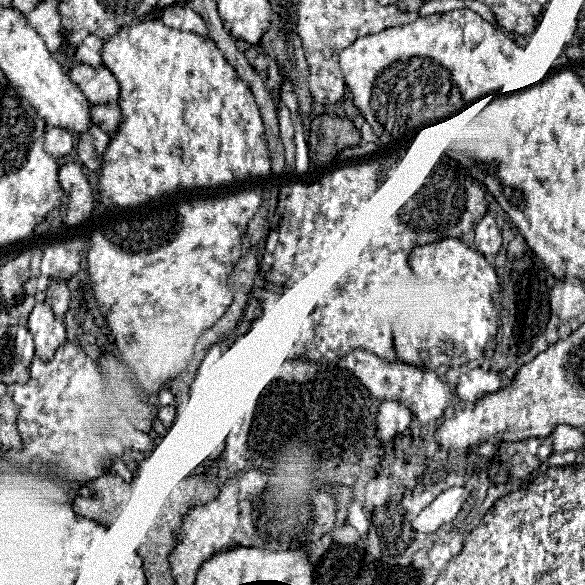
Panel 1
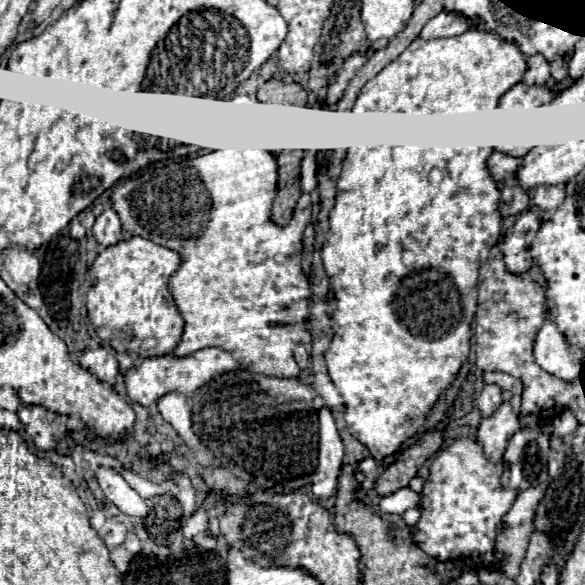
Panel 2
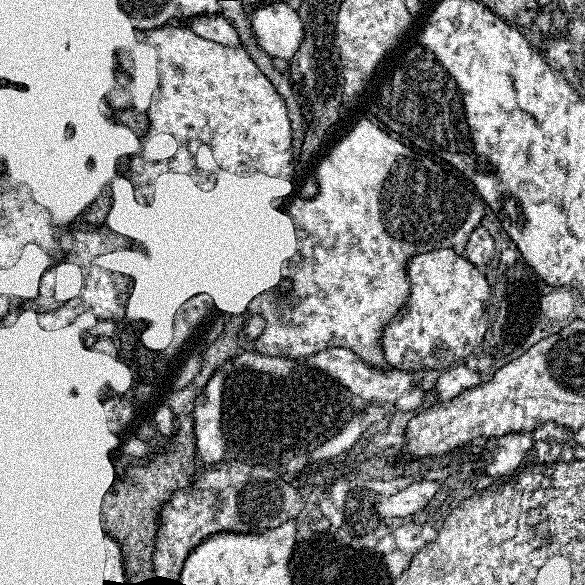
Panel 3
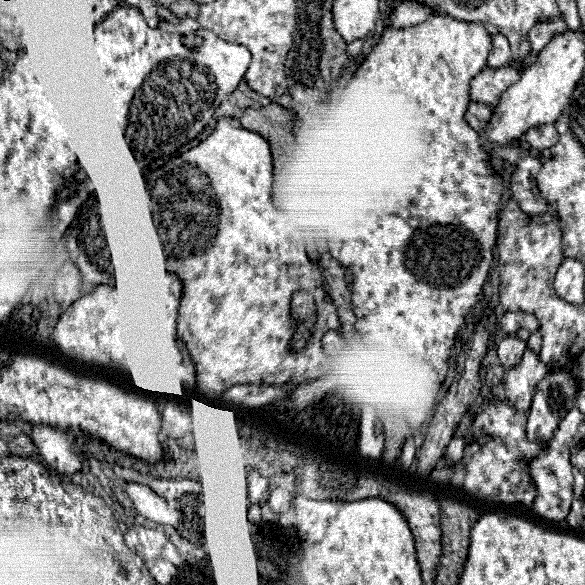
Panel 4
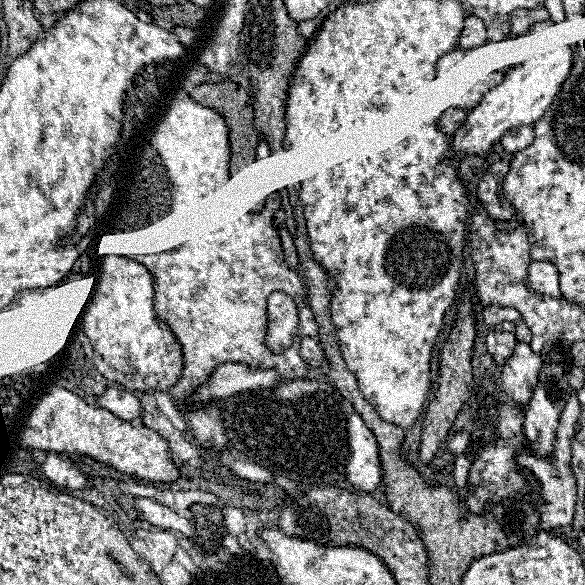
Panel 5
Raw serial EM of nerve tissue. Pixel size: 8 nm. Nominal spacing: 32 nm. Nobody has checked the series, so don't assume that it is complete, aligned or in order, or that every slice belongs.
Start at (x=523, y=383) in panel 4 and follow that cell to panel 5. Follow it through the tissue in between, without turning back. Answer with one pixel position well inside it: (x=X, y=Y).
(x=518, y=378)

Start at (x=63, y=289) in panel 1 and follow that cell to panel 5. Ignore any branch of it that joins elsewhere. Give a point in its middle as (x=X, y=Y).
(x=501, y=346)

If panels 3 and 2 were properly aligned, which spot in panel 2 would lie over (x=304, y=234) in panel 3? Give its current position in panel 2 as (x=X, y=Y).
(x=277, y=258)

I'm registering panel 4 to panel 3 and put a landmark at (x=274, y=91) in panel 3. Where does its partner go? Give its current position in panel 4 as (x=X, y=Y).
(x=358, y=75)

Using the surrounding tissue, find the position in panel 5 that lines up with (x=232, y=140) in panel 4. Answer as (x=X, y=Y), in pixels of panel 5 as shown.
(x=183, y=116)

